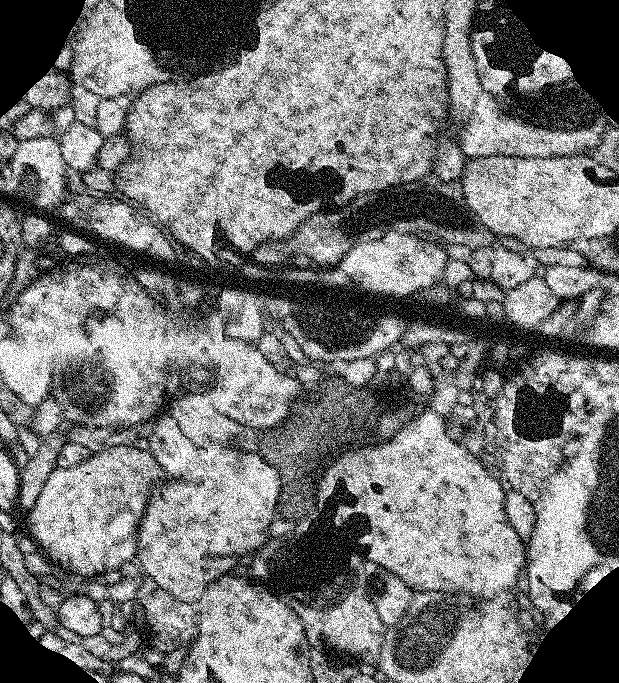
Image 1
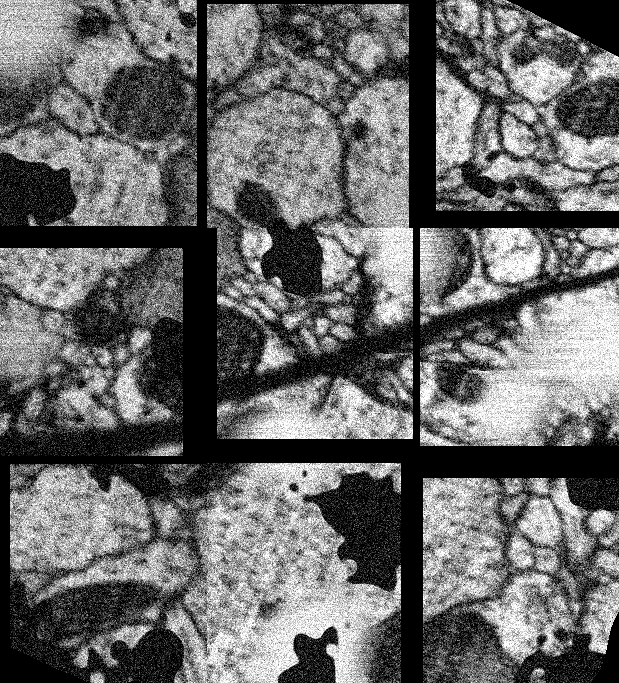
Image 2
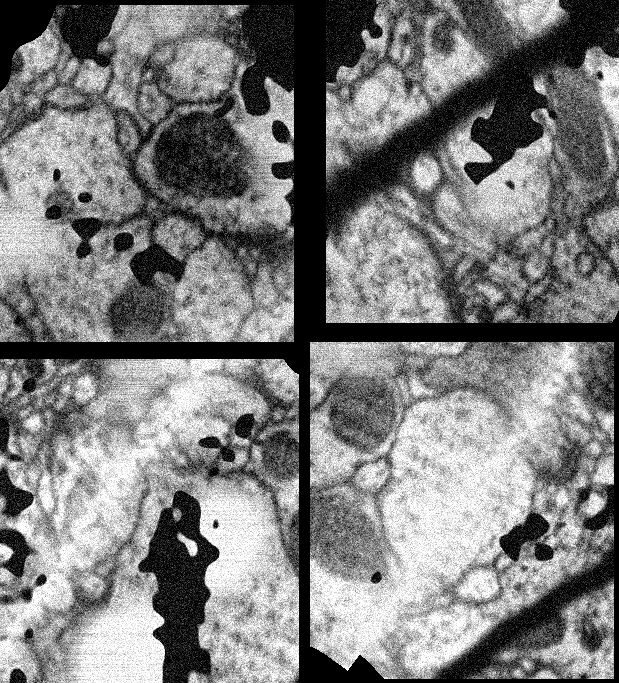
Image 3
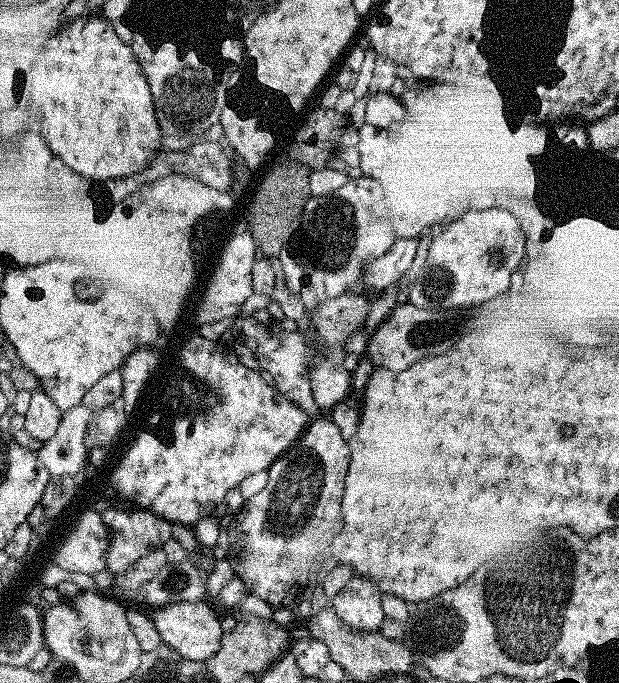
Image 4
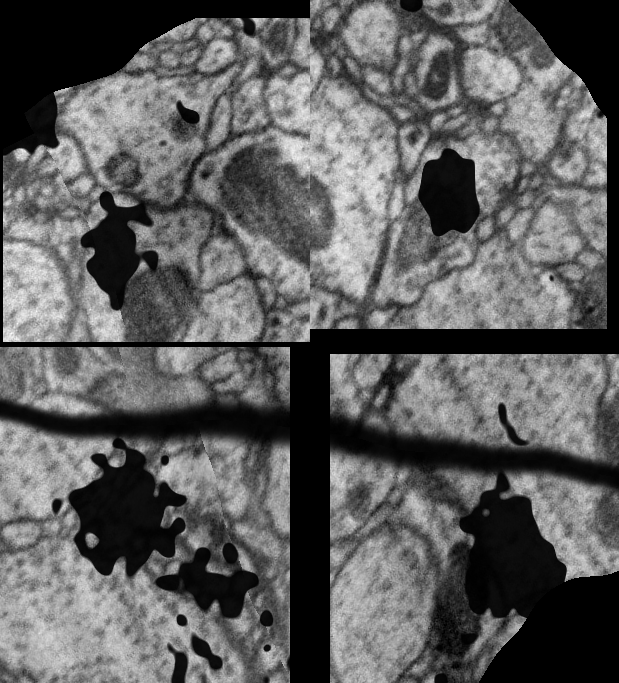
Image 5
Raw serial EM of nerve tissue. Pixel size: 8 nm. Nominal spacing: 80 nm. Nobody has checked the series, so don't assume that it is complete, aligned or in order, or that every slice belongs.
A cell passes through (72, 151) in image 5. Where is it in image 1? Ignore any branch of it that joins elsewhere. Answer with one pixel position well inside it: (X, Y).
(79, 614)

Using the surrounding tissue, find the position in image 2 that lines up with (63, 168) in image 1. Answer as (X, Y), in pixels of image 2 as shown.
(547, 486)

